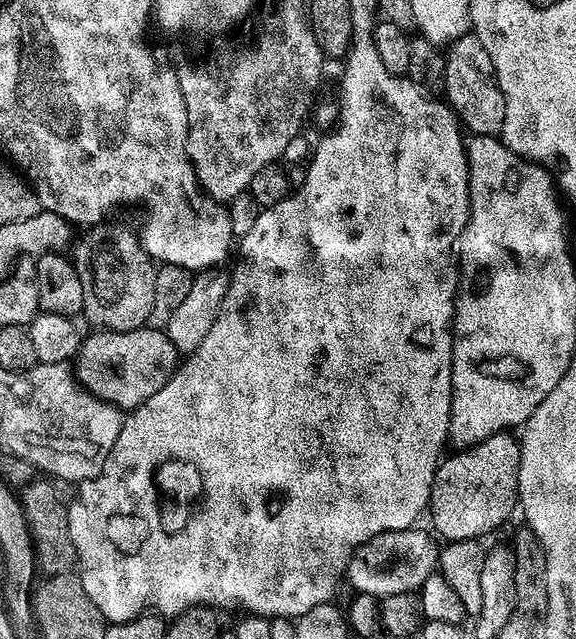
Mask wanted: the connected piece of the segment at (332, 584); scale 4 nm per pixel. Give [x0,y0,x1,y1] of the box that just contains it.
[67,40,470,622]

